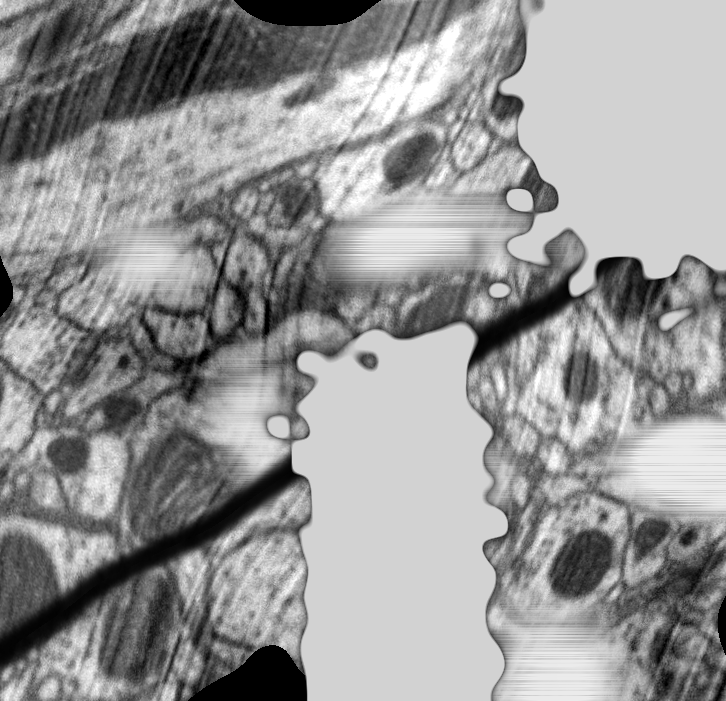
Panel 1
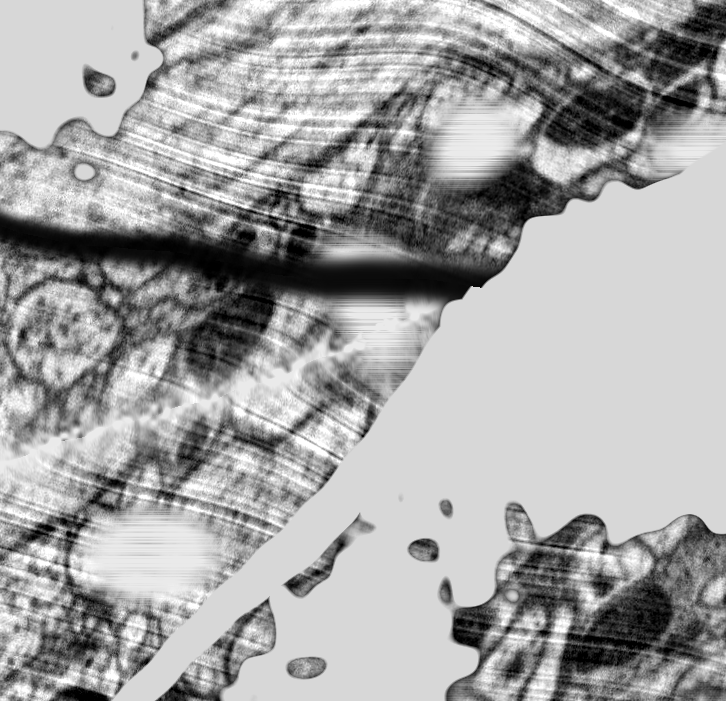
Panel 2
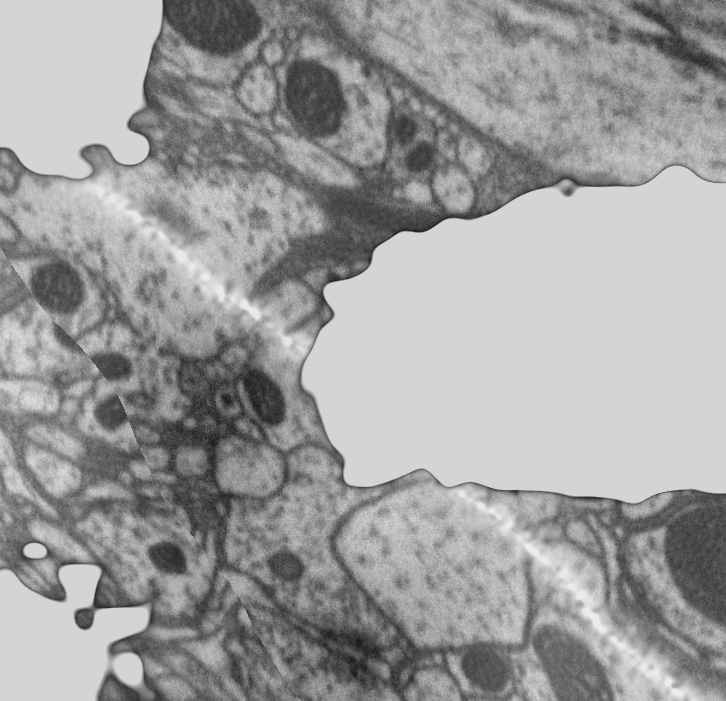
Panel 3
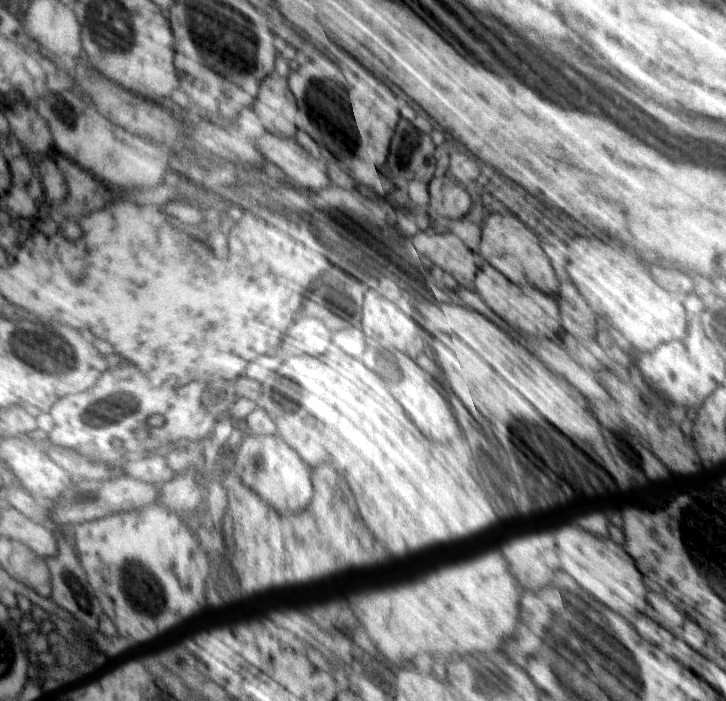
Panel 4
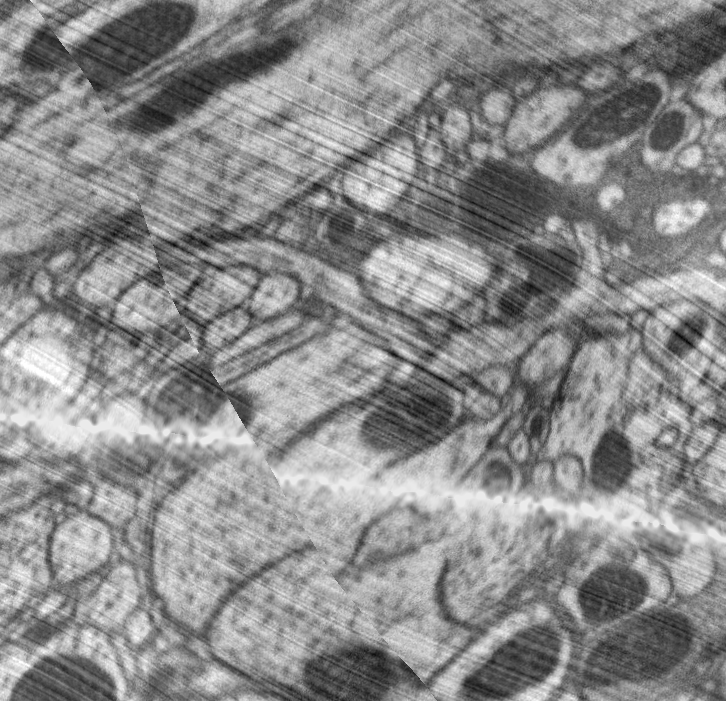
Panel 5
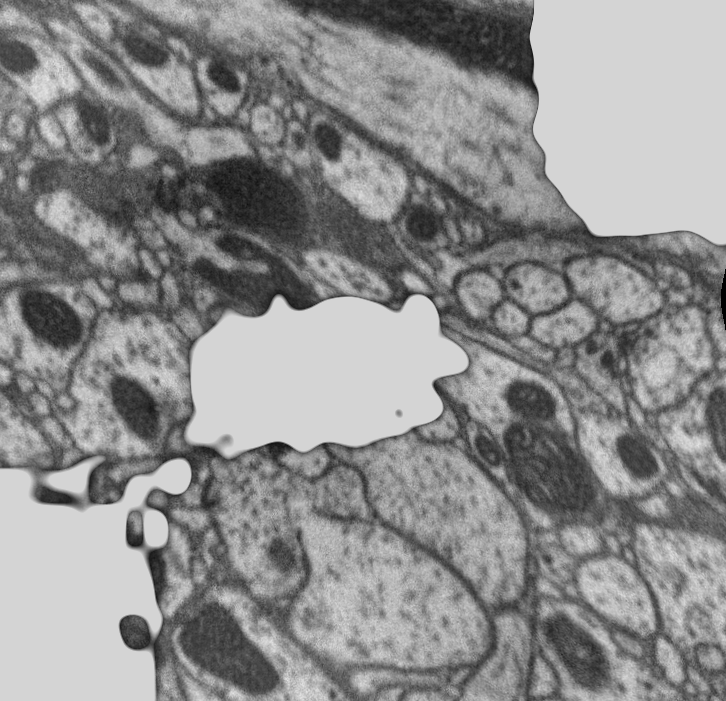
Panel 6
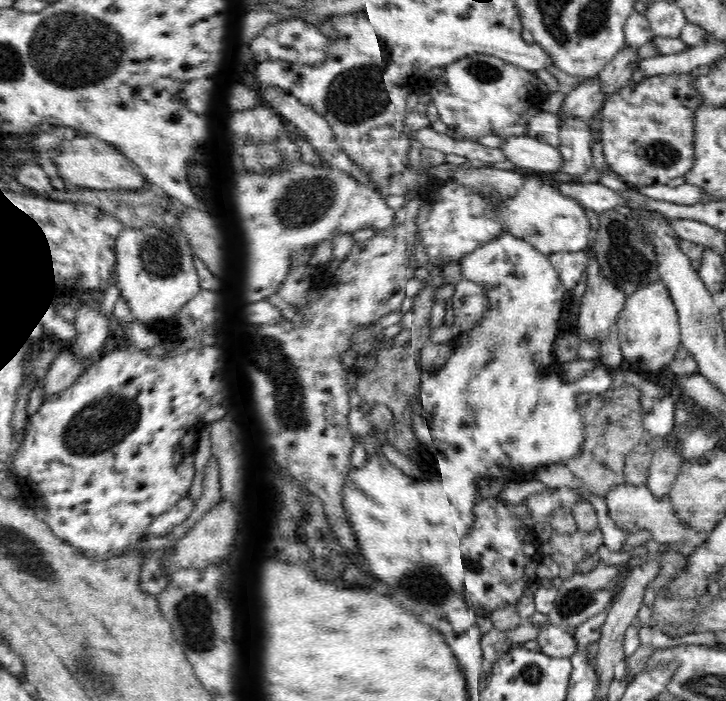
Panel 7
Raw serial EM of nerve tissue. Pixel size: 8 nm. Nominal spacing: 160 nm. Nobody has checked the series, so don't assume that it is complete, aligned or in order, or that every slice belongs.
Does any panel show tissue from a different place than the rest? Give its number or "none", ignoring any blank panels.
7

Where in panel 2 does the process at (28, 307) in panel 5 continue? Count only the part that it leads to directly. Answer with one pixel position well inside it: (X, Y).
(30, 272)

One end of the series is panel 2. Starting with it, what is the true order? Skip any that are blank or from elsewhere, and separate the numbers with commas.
2, 5, 6, 1, 4, 3

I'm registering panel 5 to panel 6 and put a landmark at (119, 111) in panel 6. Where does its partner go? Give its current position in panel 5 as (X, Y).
(620, 136)

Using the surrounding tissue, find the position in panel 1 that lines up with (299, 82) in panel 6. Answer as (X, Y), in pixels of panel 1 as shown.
(443, 113)

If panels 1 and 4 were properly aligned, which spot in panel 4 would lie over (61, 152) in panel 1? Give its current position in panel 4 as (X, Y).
(666, 172)

